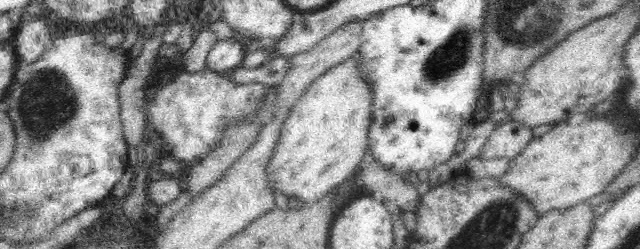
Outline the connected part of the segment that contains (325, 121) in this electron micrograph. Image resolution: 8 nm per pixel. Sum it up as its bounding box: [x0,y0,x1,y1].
[266,51,372,204]

